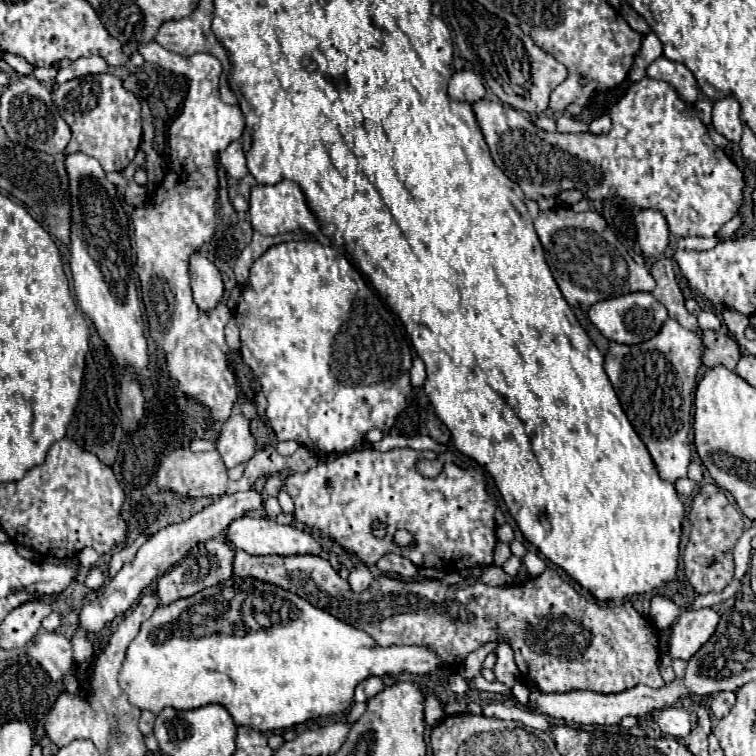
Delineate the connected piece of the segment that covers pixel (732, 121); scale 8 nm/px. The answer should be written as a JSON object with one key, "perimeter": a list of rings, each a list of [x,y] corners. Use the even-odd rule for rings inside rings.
{"perimeter":[[[725,97],[713,103],[713,127],[717,133],[721,133],[733,143],[741,141],[741,105],[735,97]]]}

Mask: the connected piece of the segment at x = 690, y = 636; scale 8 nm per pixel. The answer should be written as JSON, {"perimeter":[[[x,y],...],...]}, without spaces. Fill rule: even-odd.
{"perimeter":[[[715,609],[683,611],[677,623],[669,629],[669,657],[689,661],[701,645],[709,641],[719,623],[719,613]]]}

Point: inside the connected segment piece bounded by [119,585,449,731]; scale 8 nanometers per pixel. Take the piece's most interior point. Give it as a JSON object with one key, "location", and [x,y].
{"location":[187,655]}

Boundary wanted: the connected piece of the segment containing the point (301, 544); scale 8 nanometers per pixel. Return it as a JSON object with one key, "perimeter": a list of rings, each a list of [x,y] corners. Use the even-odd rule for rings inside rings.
{"perimeter":[[[241,517],[241,519],[235,519],[231,525],[229,525],[229,539],[231,543],[237,547],[237,549],[243,549],[247,551],[249,555],[283,555],[283,557],[289,557],[289,555],[317,555],[317,557],[323,557],[327,559],[335,570],[339,572],[339,561],[337,557],[323,549],[321,543],[307,531],[295,527],[295,525],[281,525],[273,519],[267,519],[267,517]]]}

